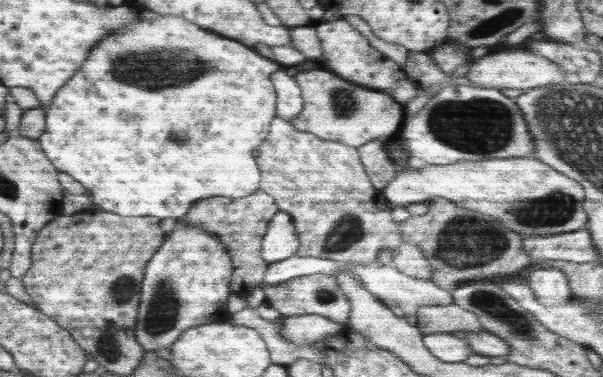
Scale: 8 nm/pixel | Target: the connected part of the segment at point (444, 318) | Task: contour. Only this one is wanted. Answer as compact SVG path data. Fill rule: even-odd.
M455 303L445 306L419 306L415 315L417 316L416 326L424 335L455 331L477 332L483 327L473 312Z

